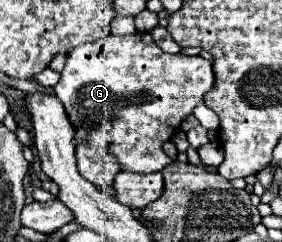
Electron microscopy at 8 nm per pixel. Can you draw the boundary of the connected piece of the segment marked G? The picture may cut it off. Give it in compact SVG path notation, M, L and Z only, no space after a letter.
M135 31L129 35L107 35L95 43L75 47L67 55L61 79L53 89L75 127L75 141L89 141L93 147L111 149L121 163L121 171L153 173L171 163L171 157L161 149L163 143L169 141L181 121L189 117L199 103L203 103L203 95L213 87L213 83L215 75L207 59L187 57L183 53L163 53L149 33Z

